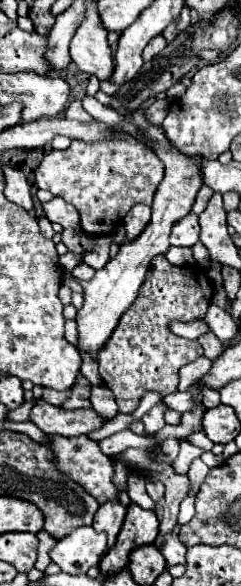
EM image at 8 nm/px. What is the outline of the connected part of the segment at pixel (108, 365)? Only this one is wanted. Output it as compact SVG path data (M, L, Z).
M164 255L154 257L138 299L122 315L110 341L98 353L102 383L114 393L118 413L134 413L146 391L156 391L162 397L178 391L180 367L196 361L202 355L198 341L186 341L170 333L170 321L204 319L212 303L212 283L208 275L200 275L196 267L172 265Z

